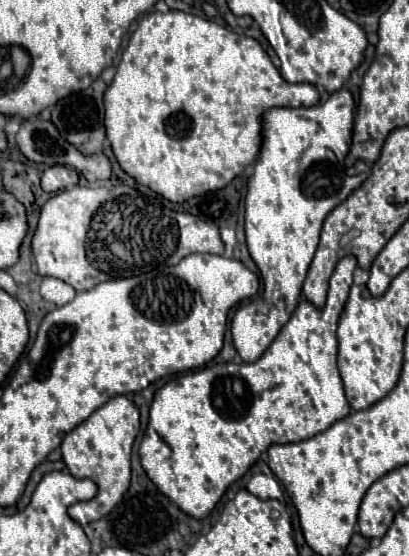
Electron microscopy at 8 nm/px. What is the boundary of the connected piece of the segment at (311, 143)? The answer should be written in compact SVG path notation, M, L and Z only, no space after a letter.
M339 89L331 93L331 97L323 105L315 107L301 107L301 109L289 109L289 107L277 107L269 109L261 115L263 129L261 129L261 149L259 157L255 161L255 171L247 181L247 197L245 197L245 237L247 237L247 249L253 257L255 265L261 271L263 279L263 303L247 303L241 305L233 319L231 319L231 333L237 353L245 363L257 361L263 351L273 343L281 327L289 321L293 315L299 297L303 279L307 275L307 269L311 265L311 259L315 255L319 233L323 219L331 209L335 209L341 201L347 199L347 195L359 187L357 177L349 177L345 173L345 155L351 147L351 129L353 129L353 109L355 101L347 89Z

